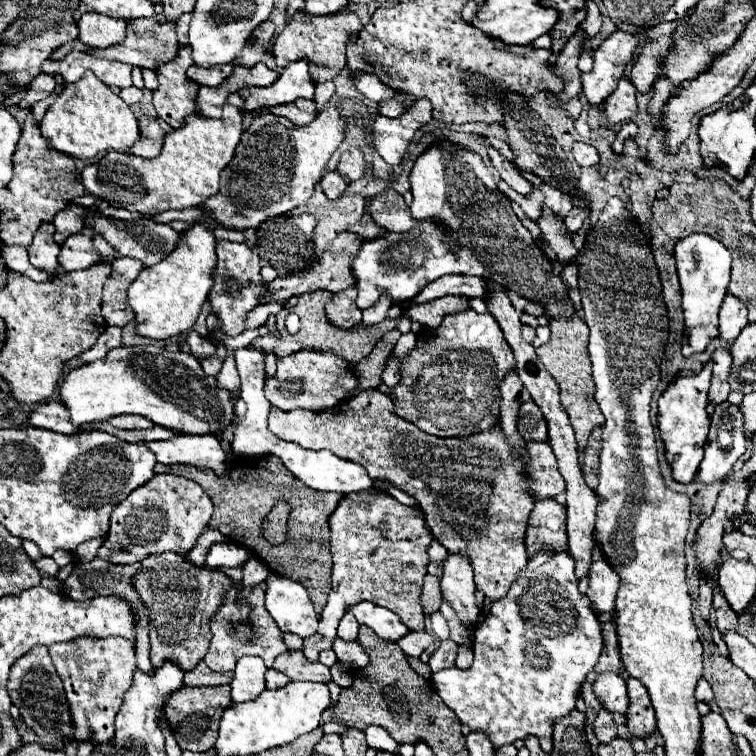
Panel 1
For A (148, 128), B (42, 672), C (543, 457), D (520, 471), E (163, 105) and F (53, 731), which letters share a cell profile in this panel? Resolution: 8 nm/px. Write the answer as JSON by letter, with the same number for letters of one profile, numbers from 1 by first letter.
{"A":1,"B":2,"C":3,"D":3,"E":4,"F":2}

